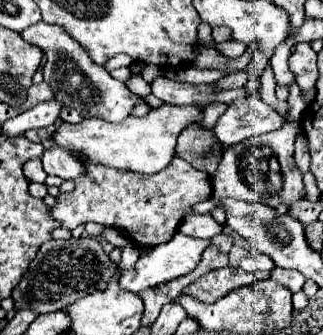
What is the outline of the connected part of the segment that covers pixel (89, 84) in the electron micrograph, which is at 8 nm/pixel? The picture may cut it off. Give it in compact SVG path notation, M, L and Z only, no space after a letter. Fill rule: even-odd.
M37 22L21 32L23 40L39 46L45 52L45 82L53 88L55 98L63 102L65 108L77 110L83 118L97 116L107 122L125 120L137 104L141 104L141 96L133 94L125 82L115 80L105 66L93 64L89 54L71 38L61 26Z

